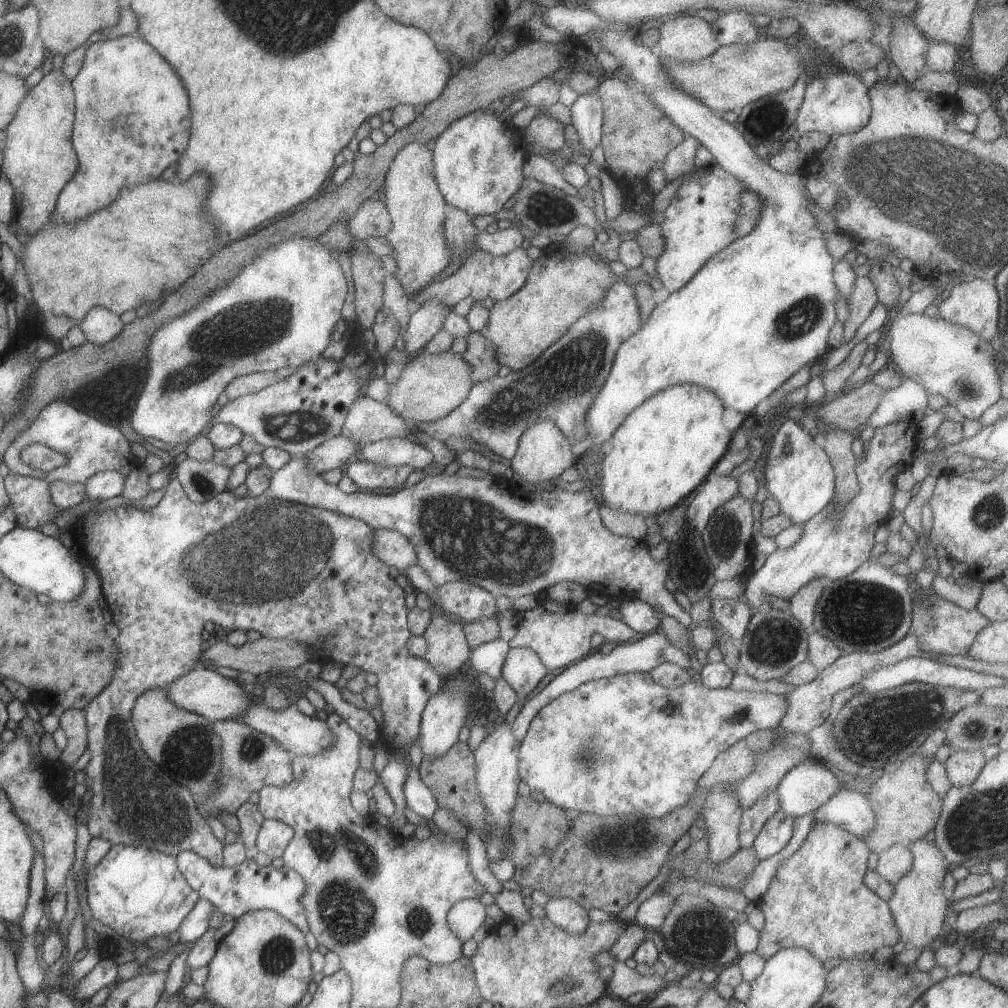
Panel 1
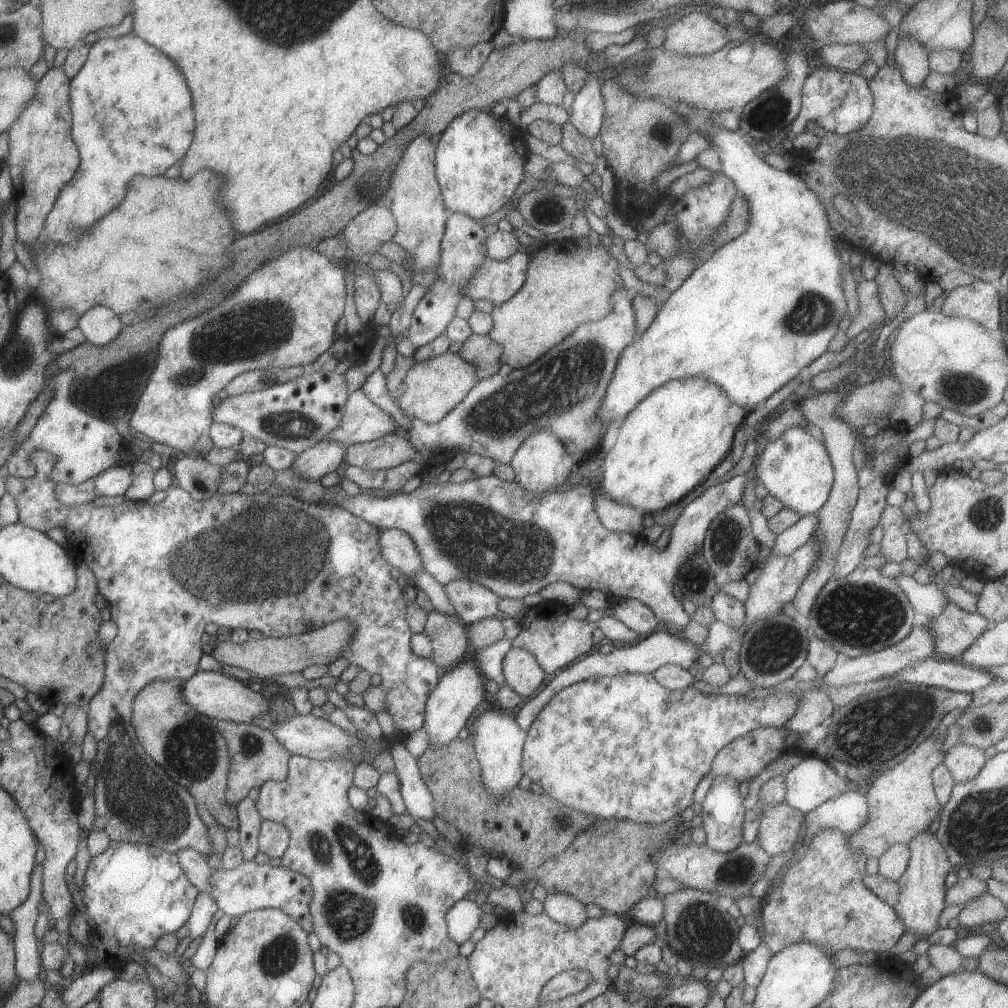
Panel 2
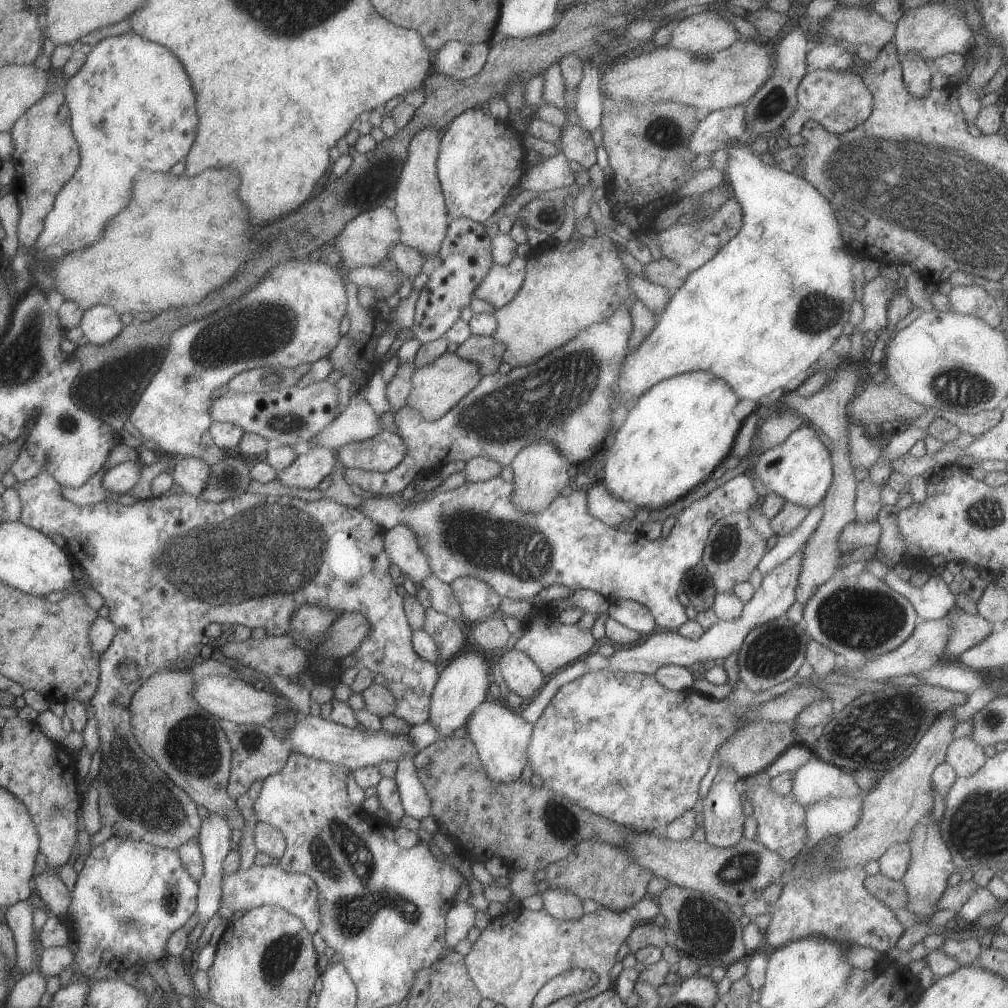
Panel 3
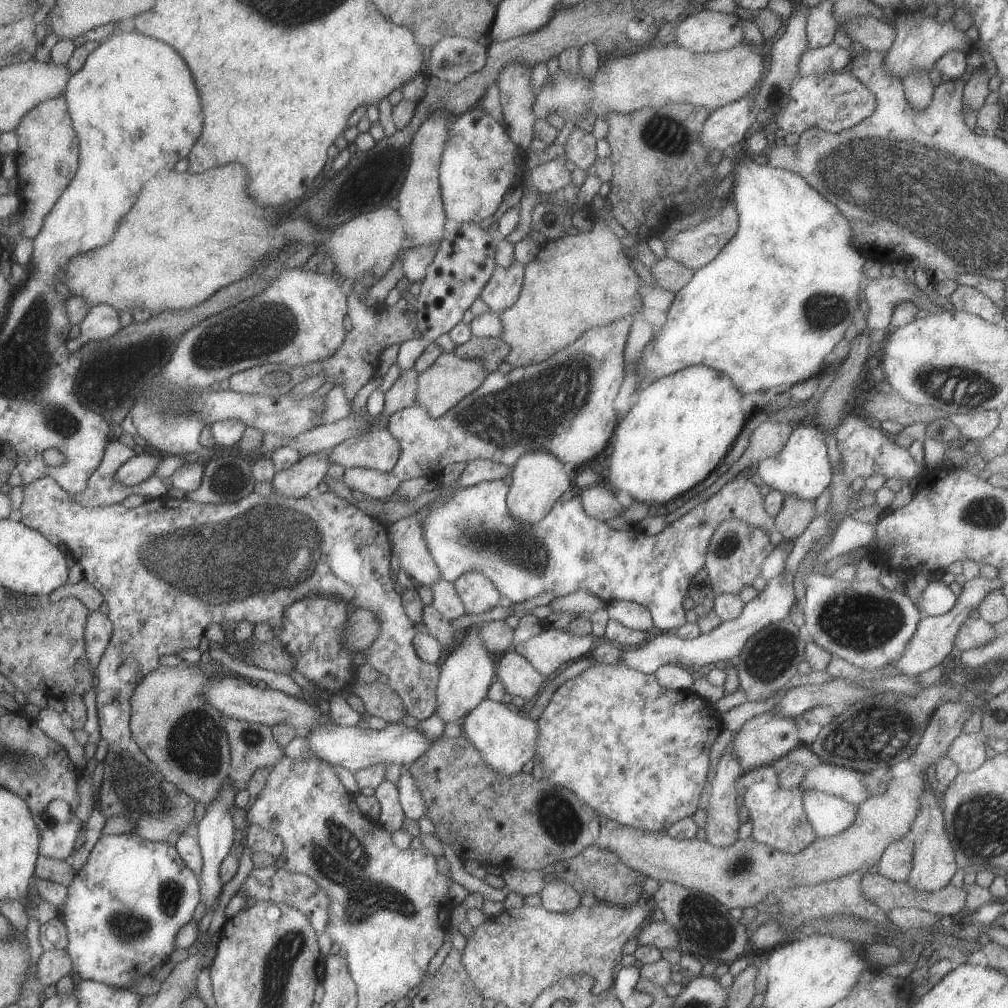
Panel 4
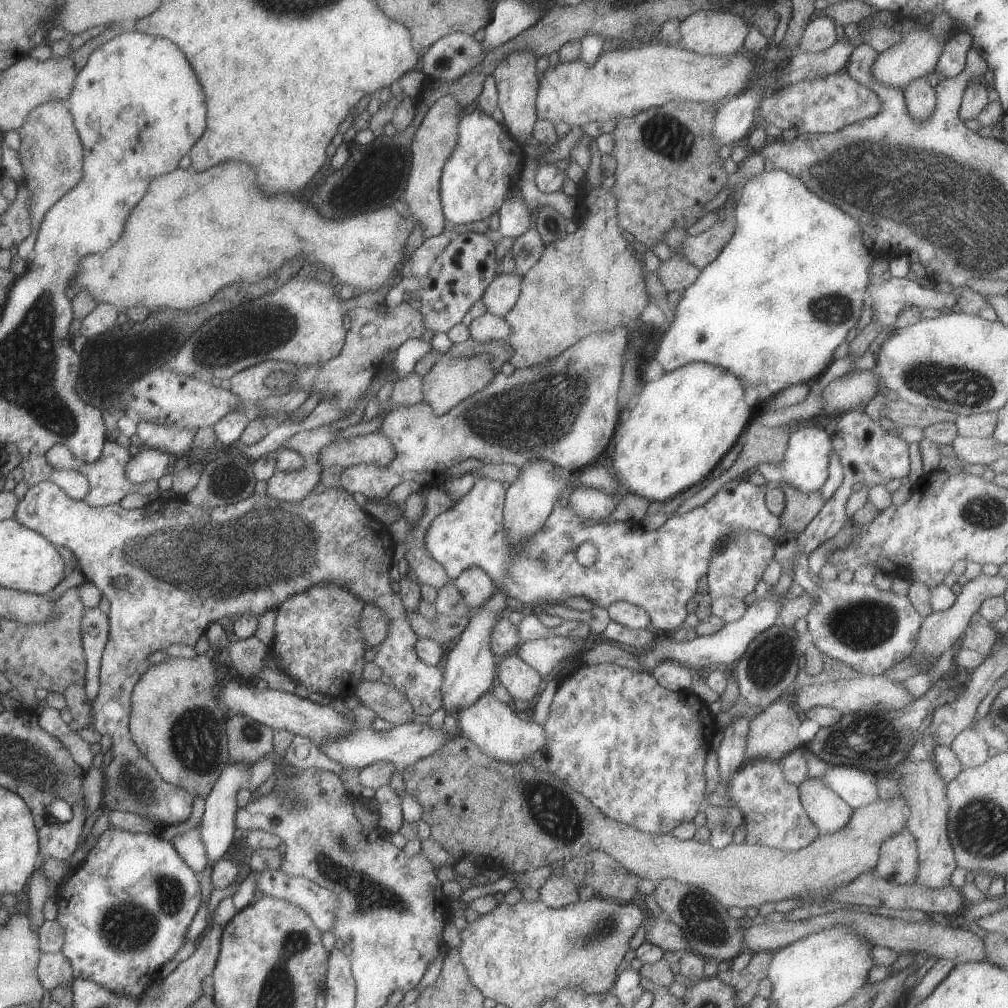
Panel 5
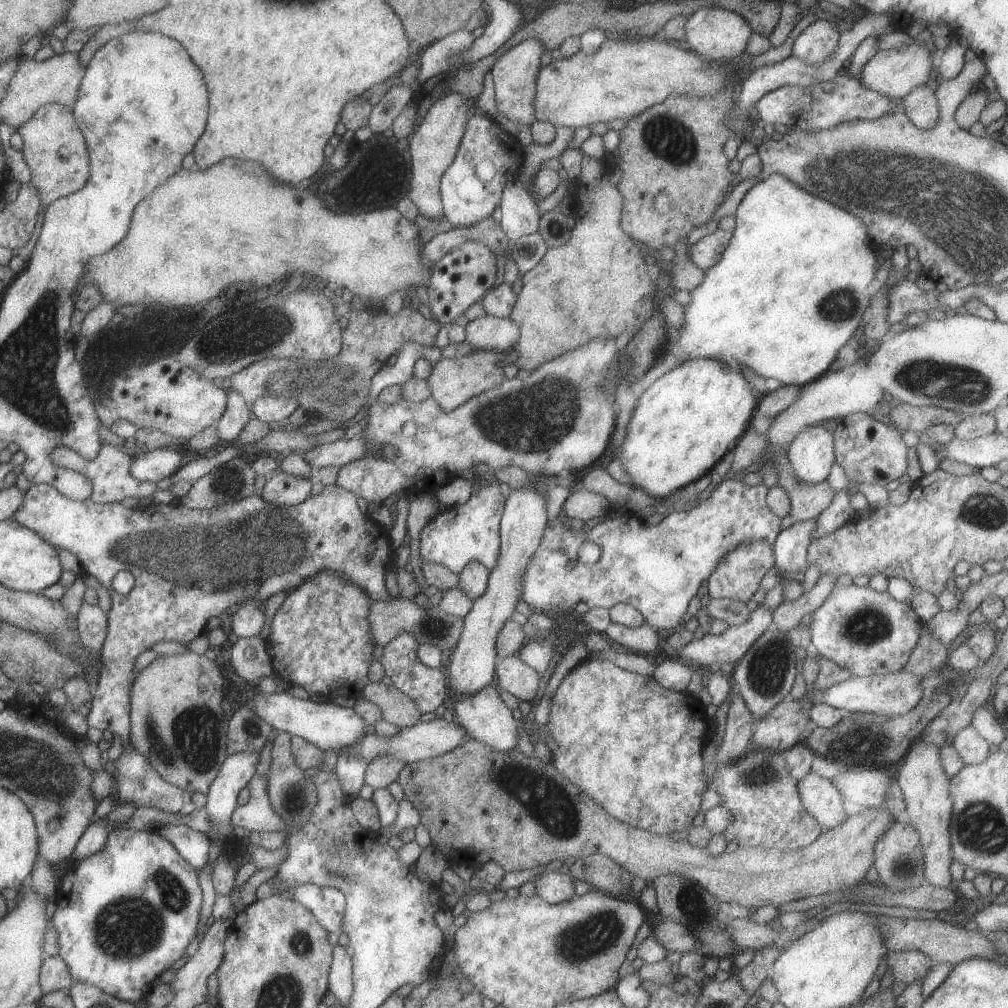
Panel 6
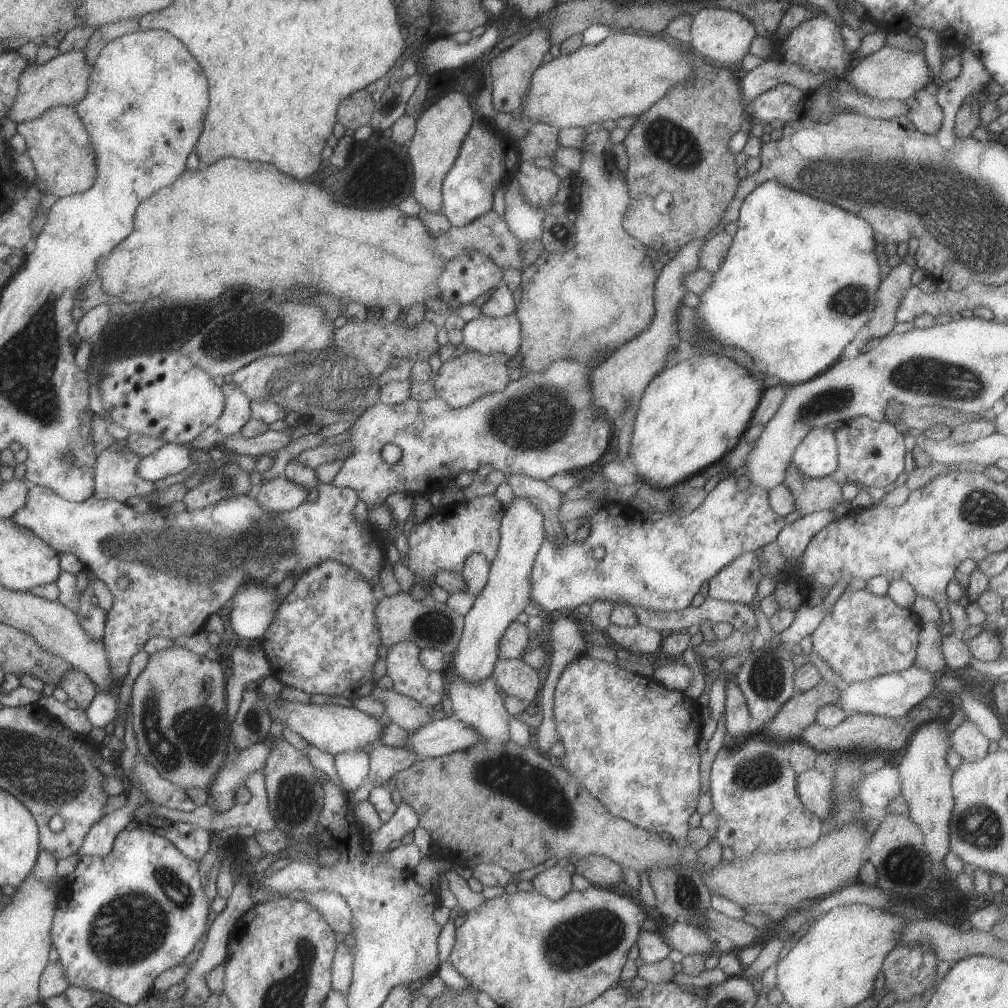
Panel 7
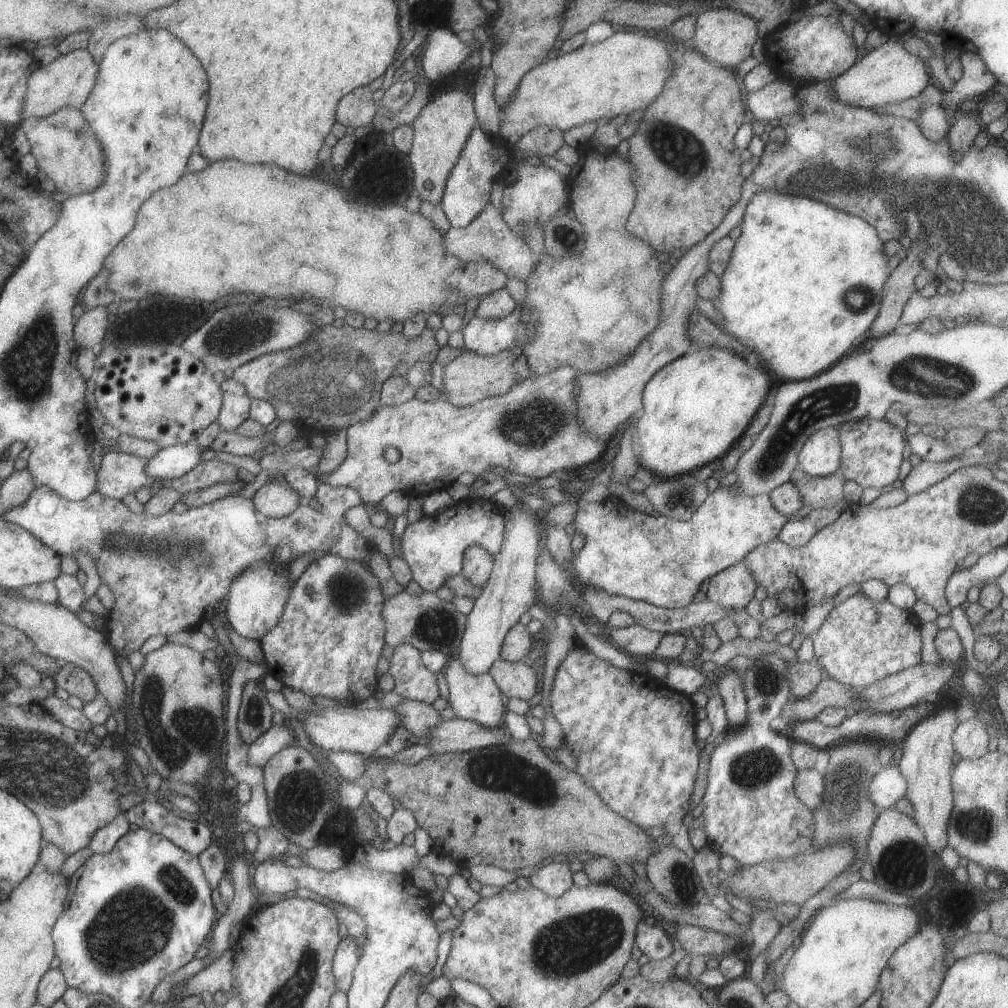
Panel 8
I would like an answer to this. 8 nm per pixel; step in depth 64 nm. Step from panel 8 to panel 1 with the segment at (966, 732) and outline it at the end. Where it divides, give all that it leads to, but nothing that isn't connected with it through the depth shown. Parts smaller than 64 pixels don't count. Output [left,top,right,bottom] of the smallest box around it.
[945,750,987,788]

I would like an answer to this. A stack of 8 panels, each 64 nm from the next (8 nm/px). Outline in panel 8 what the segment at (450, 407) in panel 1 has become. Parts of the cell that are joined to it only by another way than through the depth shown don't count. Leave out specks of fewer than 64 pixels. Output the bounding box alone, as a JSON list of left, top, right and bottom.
[442,349,517,407]

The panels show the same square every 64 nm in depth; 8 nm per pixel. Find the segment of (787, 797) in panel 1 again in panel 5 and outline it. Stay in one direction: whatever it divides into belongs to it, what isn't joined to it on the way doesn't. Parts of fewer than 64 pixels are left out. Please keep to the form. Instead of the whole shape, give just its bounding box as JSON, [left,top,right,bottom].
[818,765,878,809]

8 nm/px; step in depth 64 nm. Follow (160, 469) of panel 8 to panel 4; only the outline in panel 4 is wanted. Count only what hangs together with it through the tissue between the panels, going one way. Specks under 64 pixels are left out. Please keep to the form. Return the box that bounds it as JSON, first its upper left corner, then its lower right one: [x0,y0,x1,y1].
[116,452,162,486]

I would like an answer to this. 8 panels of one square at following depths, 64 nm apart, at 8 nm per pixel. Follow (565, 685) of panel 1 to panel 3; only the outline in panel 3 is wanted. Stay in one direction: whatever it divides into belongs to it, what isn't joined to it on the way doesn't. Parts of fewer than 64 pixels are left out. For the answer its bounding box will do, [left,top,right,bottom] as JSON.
[523,551,803,723]

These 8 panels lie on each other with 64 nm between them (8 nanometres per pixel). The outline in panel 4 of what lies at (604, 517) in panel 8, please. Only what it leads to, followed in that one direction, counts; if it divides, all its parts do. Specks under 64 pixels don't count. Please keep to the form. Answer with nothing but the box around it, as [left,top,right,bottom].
[422,476,775,632]

